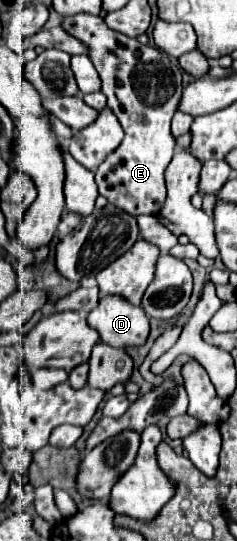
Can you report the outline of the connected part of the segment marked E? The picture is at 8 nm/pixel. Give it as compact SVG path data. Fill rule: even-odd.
M63 16L61 26L71 36L77 36L85 48L89 46L89 60L101 78L101 92L107 96L109 110L117 116L125 130L121 146L107 156L97 168L95 180L99 194L131 216L157 214L165 202L163 172L173 158L175 138L171 134L171 118L177 112L183 92L183 70L179 62L165 56L155 46L141 44L137 38L113 32L103 16Z

